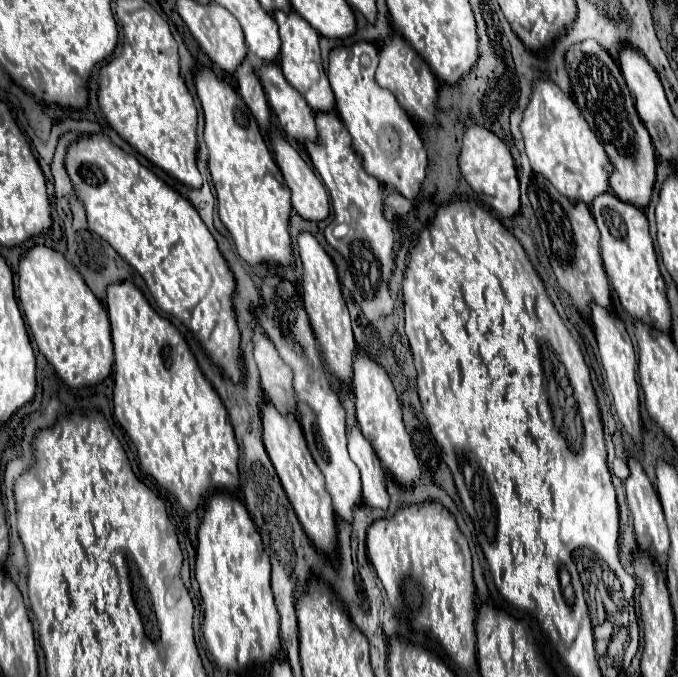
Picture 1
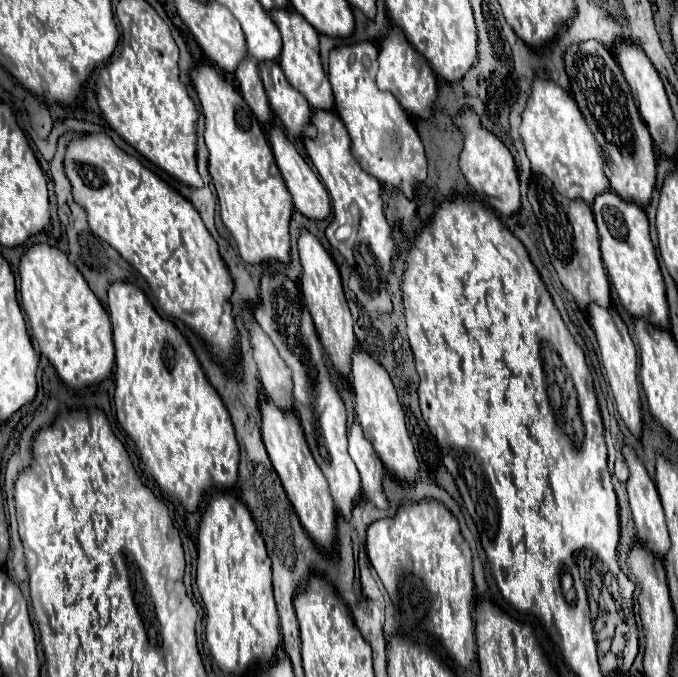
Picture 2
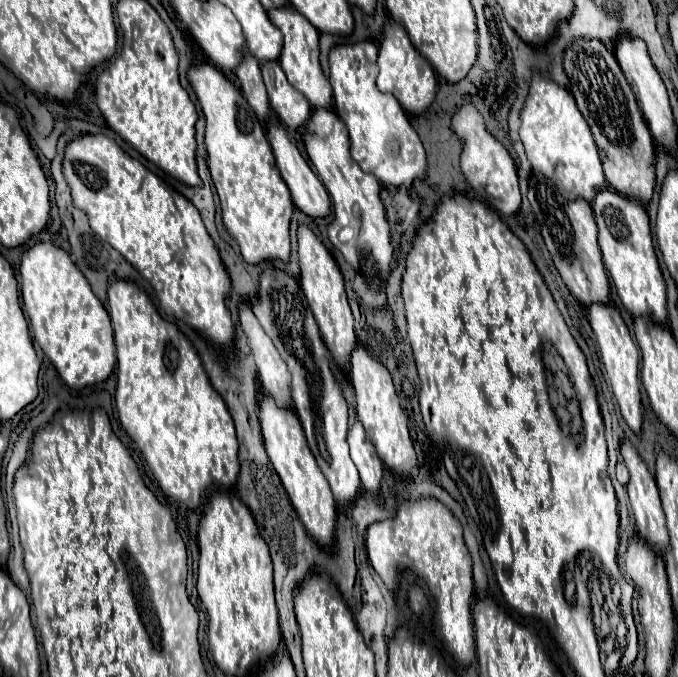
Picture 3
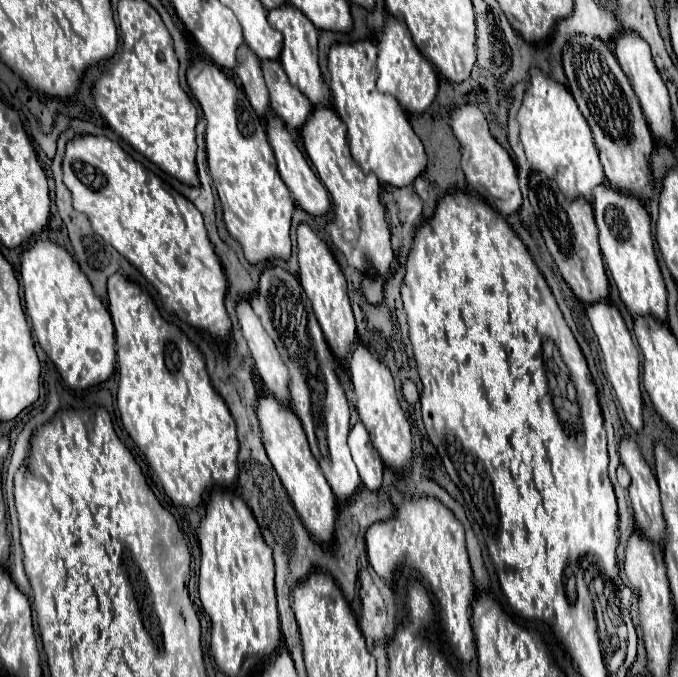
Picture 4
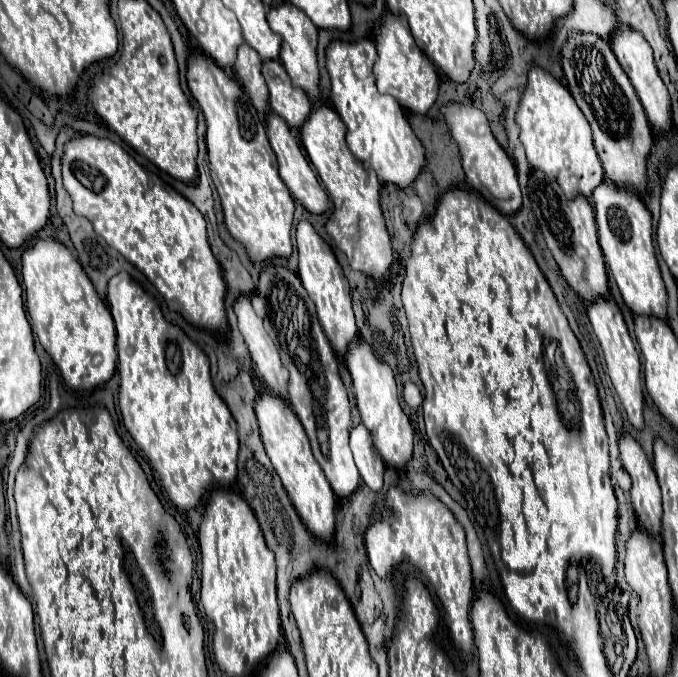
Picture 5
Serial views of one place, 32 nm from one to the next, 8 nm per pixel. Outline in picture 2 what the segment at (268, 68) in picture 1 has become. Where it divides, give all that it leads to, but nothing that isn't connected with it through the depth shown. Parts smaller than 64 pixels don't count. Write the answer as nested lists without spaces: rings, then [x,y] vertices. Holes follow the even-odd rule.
[[[262,62],[260,76],[268,94],[268,102],[274,114],[280,118],[282,126],[292,136],[314,136],[312,128],[312,108],[296,88],[292,88],[278,66],[278,62]]]

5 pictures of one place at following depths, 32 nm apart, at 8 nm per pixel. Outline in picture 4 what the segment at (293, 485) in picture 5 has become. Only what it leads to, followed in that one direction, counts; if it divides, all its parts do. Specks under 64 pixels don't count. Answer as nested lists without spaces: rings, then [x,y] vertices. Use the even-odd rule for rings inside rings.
[[[260,398],[256,406],[256,414],[260,420],[260,430],[262,430],[262,442],[266,448],[266,454],[280,476],[302,524],[308,528],[308,532],[322,544],[328,544],[334,534],[334,520],[336,520],[336,498],[326,482],[324,474],[320,472],[320,466],[316,464],[304,428],[298,420],[298,416],[290,410],[284,408],[276,398]]]

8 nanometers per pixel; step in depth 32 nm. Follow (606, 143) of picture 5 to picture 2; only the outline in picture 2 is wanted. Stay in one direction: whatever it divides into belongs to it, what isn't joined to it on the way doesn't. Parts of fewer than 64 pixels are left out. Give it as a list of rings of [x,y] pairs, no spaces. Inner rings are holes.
[[[596,40],[572,44],[564,54],[570,92],[586,118],[596,142],[604,150],[604,172],[610,188],[624,200],[646,206],[650,202],[656,180],[656,154],[652,136],[638,112],[628,82],[622,76],[614,56]]]

